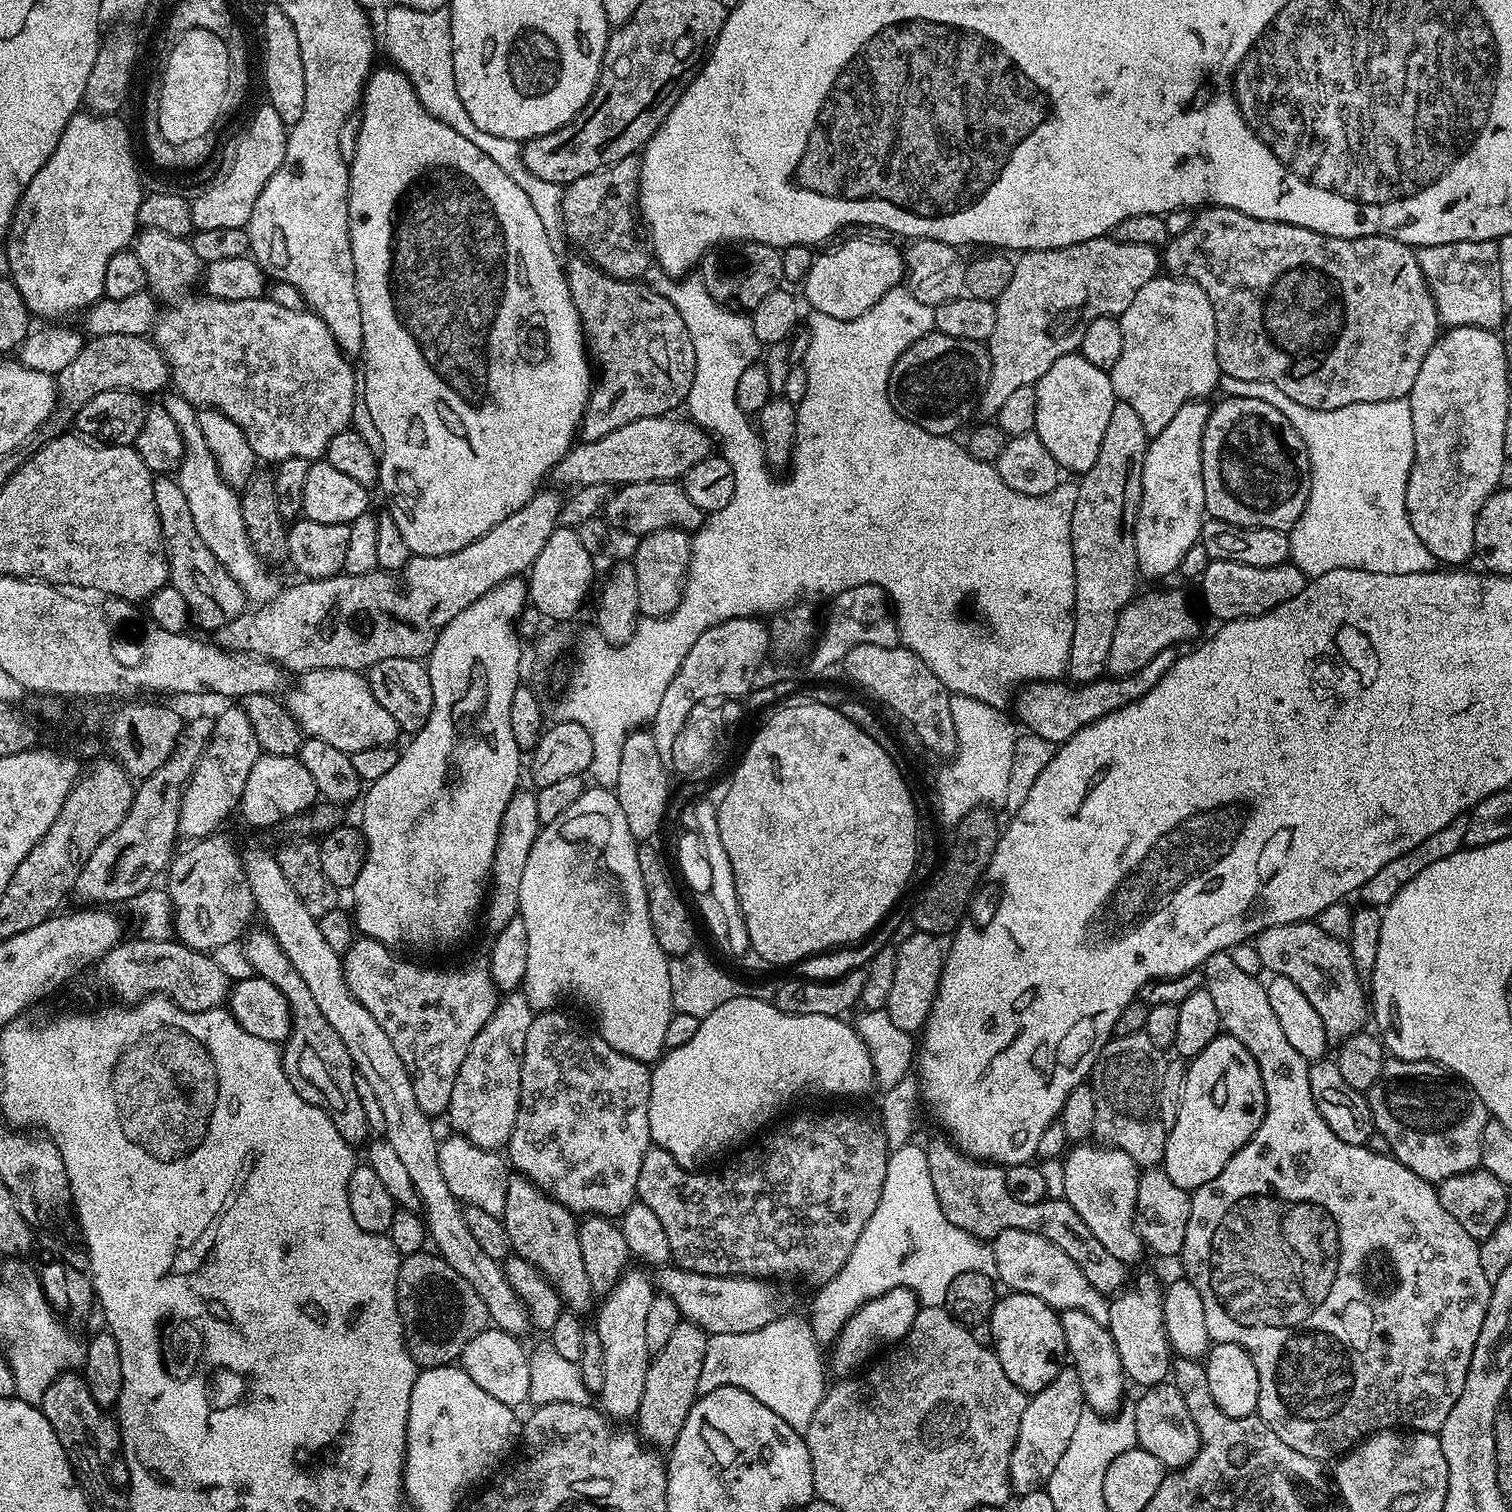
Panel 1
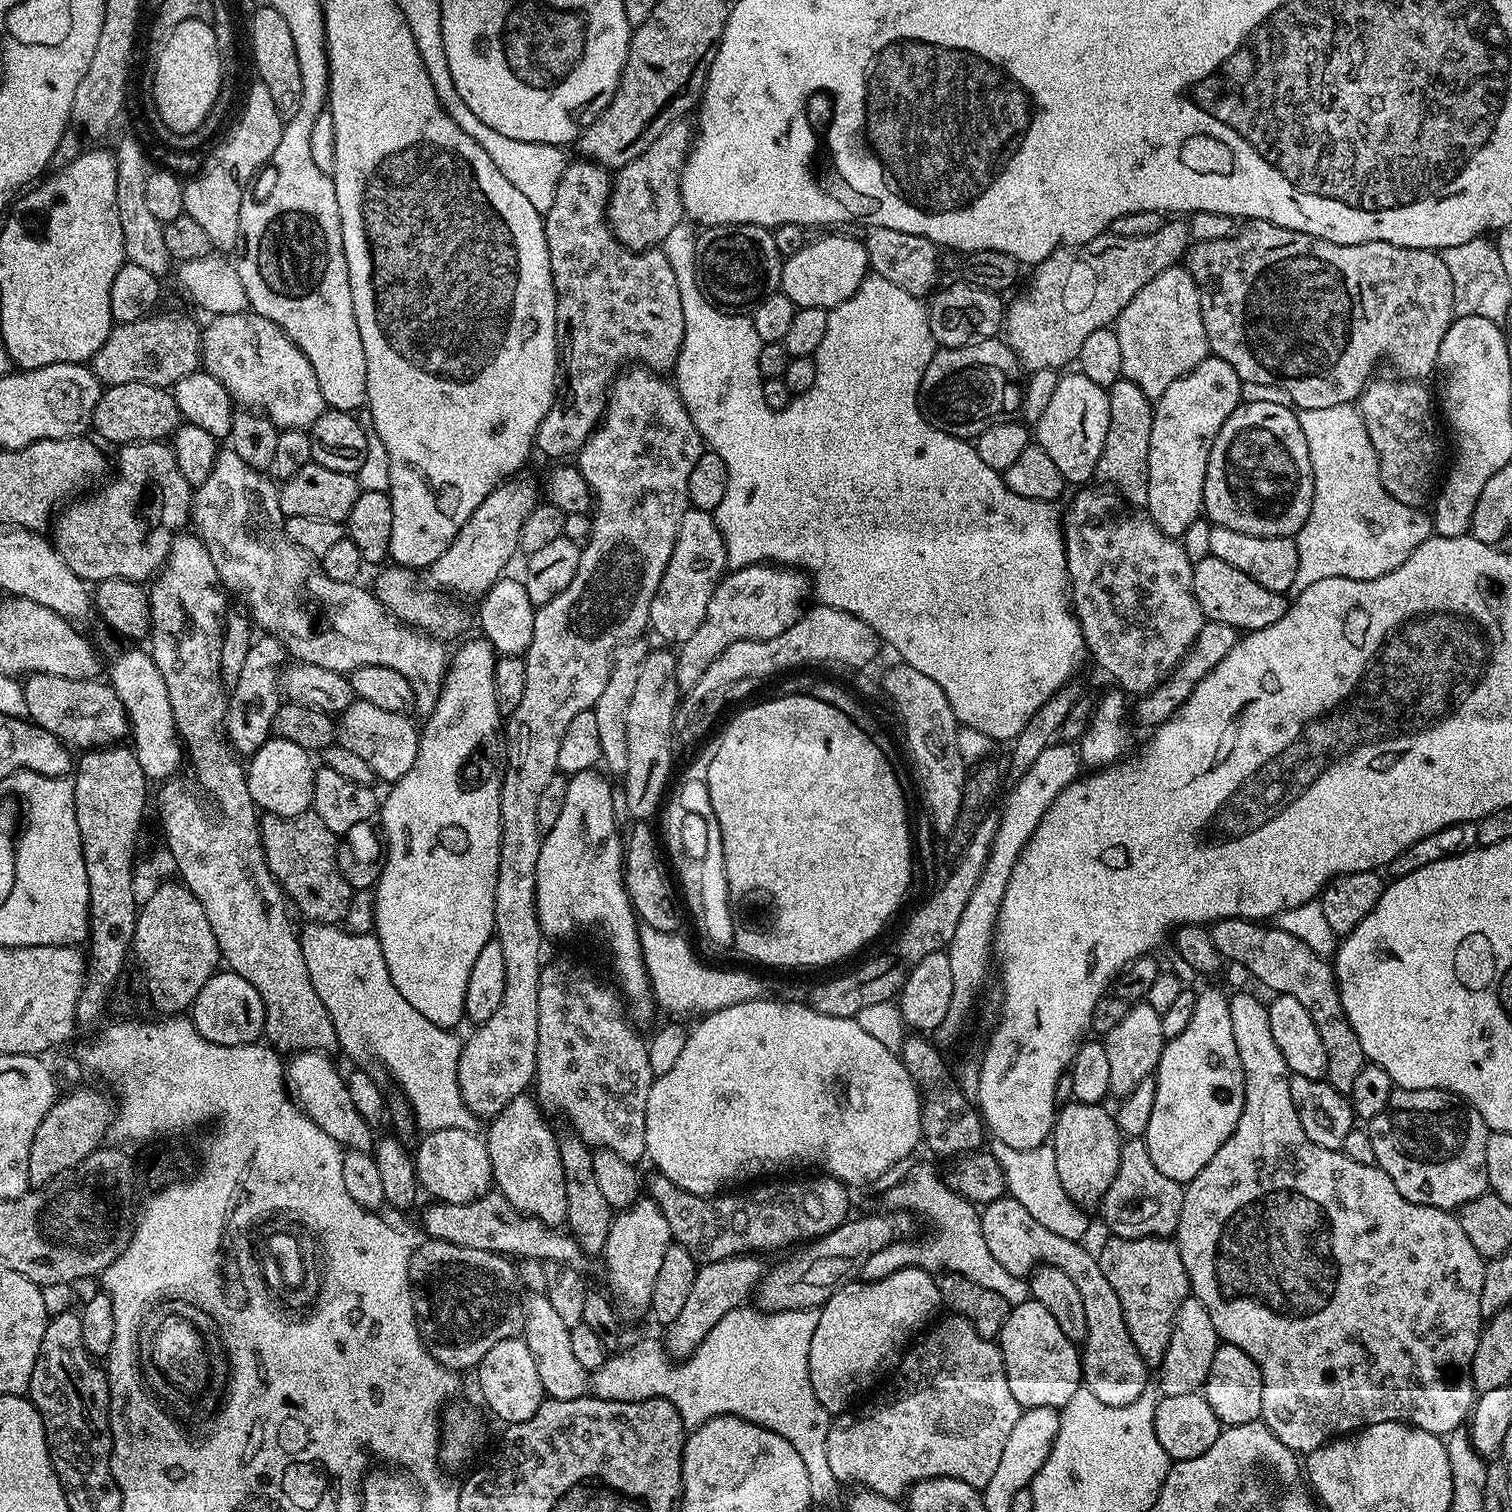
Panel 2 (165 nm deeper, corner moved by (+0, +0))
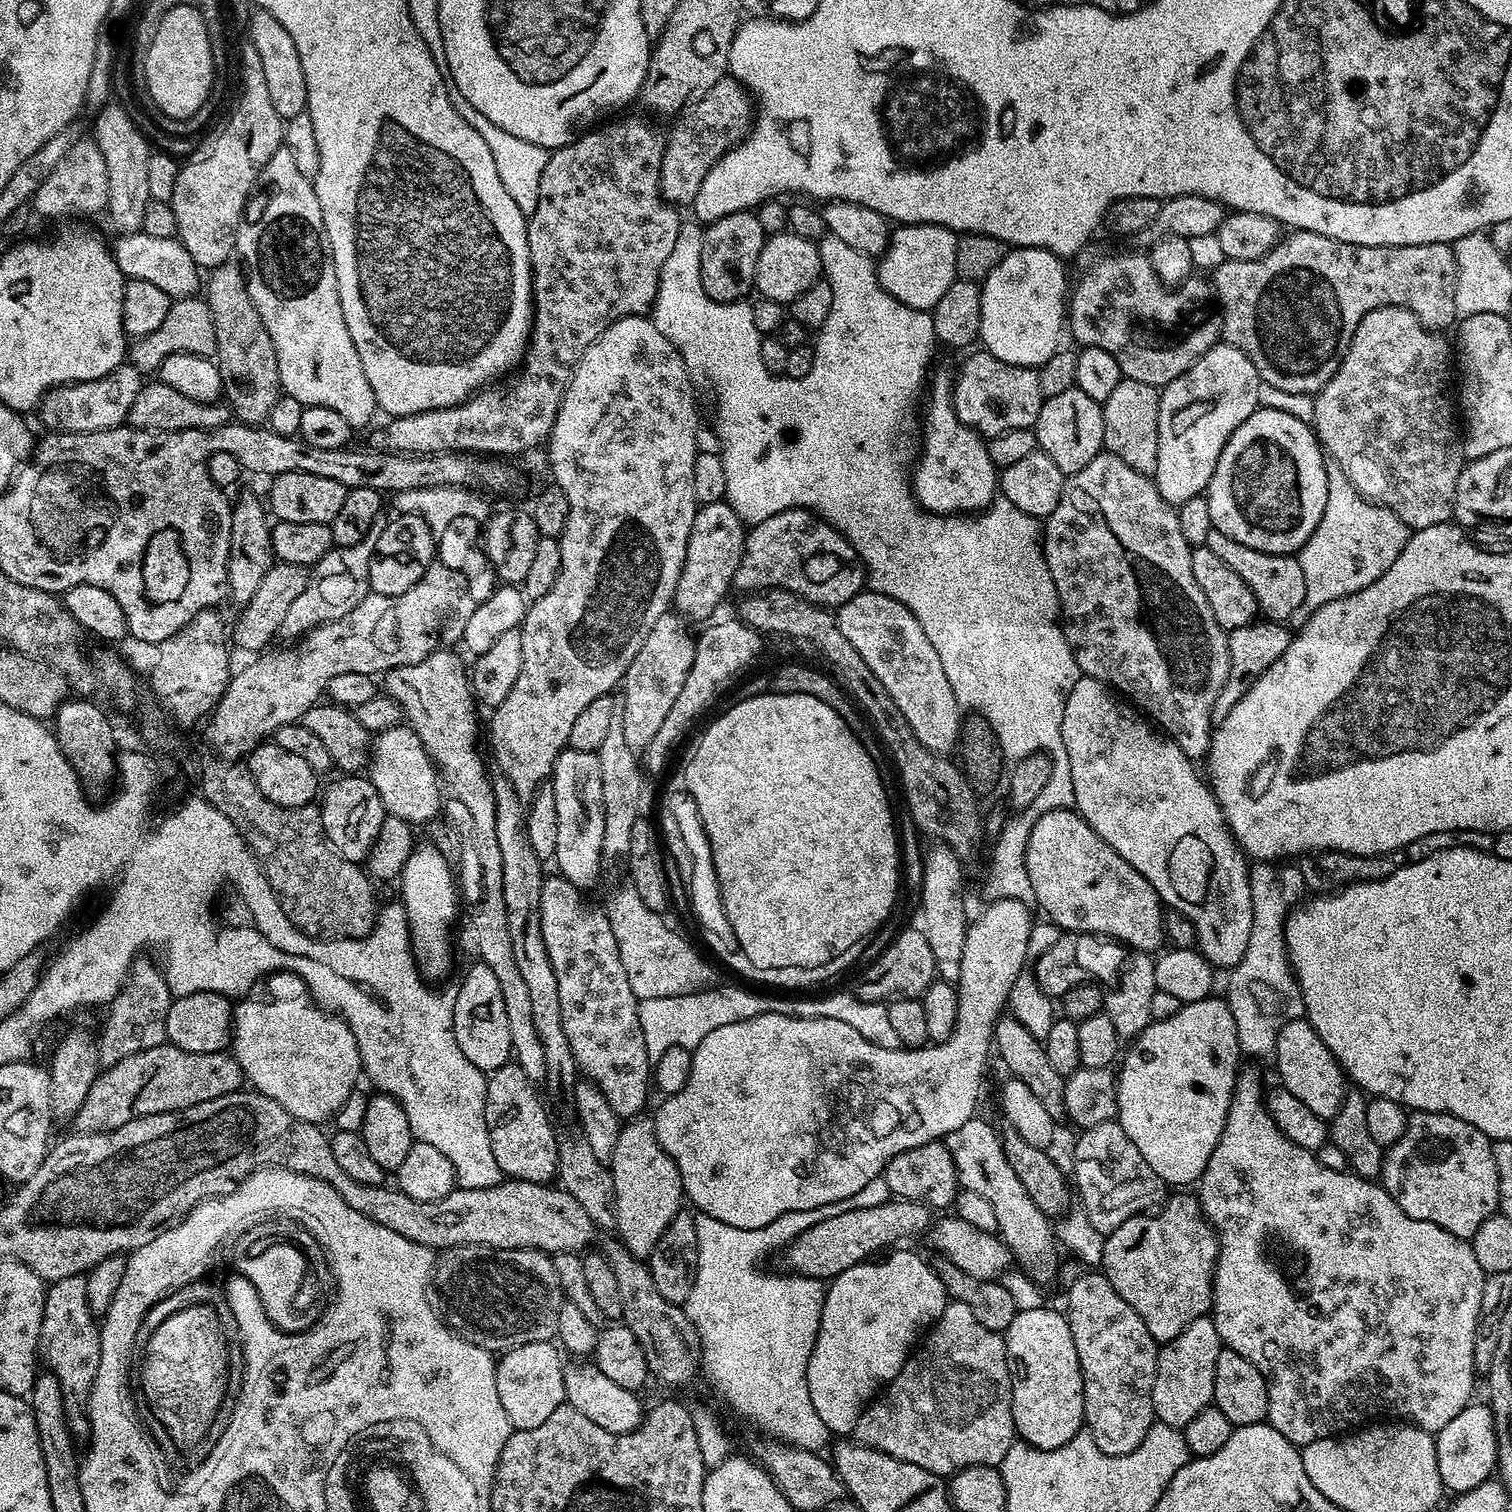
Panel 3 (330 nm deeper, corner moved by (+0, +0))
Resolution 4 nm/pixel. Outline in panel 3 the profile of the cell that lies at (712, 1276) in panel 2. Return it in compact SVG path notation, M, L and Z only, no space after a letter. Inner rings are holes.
M889 1198L878 1206L837 1210L834 1215L810 1226L810 1230L802 1230L783 1249L782 1255L795 1275L831 1282L838 1274L850 1270L850 1266L865 1263L869 1258L896 1246L891 1244L908 1240L911 1236L920 1236L923 1232L925 1235L933 1223L933 1213L925 1204Z

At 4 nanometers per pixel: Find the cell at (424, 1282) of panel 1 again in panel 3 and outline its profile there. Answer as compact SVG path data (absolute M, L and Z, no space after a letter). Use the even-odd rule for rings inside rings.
M463 1244L441 1251L432 1269L430 1292L444 1323L457 1336L490 1353L503 1354L530 1342L551 1341L556 1336L562 1293L556 1283L552 1256L539 1252L537 1248L491 1248L485 1244Z

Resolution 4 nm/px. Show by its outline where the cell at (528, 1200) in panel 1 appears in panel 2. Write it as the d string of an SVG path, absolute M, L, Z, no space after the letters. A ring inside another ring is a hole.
M525 1094L514 1098L496 1116L491 1117L486 1135L490 1166L492 1167L492 1183L514 1206L525 1216L532 1216L543 1224L560 1226L567 1221L566 1214L566 1178L562 1178L562 1158L558 1154L557 1133L552 1133L552 1128L547 1124L545 1113L531 1095Z

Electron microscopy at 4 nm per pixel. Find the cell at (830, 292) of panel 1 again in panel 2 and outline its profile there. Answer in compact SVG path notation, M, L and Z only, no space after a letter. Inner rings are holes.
M839 234L824 236L821 240L805 243L798 254L784 260L779 291L783 292L796 308L834 309L850 298L869 275L868 255L863 243Z

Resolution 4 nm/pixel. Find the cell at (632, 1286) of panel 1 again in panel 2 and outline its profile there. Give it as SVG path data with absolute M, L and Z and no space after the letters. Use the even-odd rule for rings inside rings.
M651 1198L635 1200L629 1208L613 1215L610 1234L606 1234L602 1261L604 1260L604 1268L608 1271L607 1291L621 1309L624 1307L628 1312L640 1312L651 1305L658 1269L661 1268L662 1258L671 1243L673 1239L670 1226L666 1226L662 1210Z

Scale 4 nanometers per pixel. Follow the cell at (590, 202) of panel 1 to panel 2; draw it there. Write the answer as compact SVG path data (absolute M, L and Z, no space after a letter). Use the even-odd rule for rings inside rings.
M684 118L670 122L649 148L615 173L606 209L608 225L612 227L617 242L632 252L646 252L663 245L666 234L685 219L680 175L694 139L693 125L688 122Z

